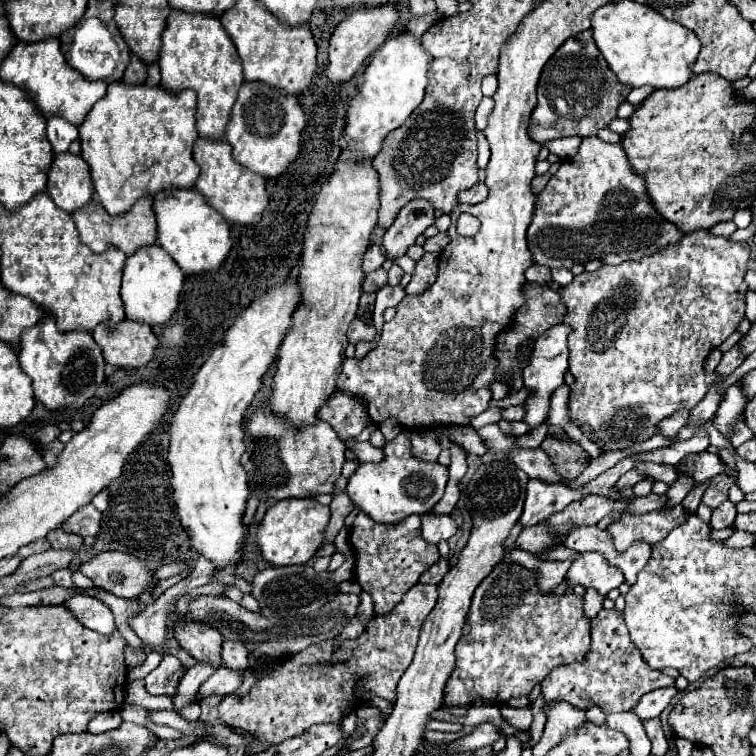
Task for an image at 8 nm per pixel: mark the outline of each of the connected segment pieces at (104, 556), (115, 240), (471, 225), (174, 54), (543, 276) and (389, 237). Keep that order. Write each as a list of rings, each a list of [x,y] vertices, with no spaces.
[[[99,552],[91,560],[83,562],[79,570],[95,582],[95,586],[119,596],[139,598],[143,592],[153,594],[159,586],[155,572],[145,560],[123,552]]]
[[[143,196],[143,198],[139,198],[139,202],[135,202],[135,206],[131,206],[131,210],[127,214],[111,216],[111,214],[107,214],[107,210],[103,210],[103,206],[97,200],[87,202],[87,206],[73,212],[73,220],[75,220],[81,242],[87,244],[97,254],[103,252],[109,244],[123,250],[125,254],[133,254],[141,246],[155,244],[157,242],[157,226],[155,226],[155,214],[151,210],[151,204],[153,204],[153,198]]]
[[[461,214],[459,216],[459,222],[457,222],[457,232],[461,236],[475,236],[479,232],[479,226],[481,226],[481,222],[475,216]]]
[[[171,10],[165,30],[161,34],[161,50],[159,50],[159,68],[161,68],[161,82],[171,92],[179,92],[185,88],[191,88],[197,92],[197,132],[203,138],[223,138],[225,126],[229,122],[231,106],[235,104],[237,90],[243,84],[243,72],[241,72],[241,60],[239,54],[227,38],[227,32],[223,30],[221,22],[211,14],[201,12],[183,12],[183,10]]]
[[[531,264],[531,266],[525,270],[525,278],[531,280],[531,282],[547,284],[547,282],[551,280],[551,270],[547,270],[545,266],[539,266],[539,264]]]
[[[411,200],[403,210],[399,210],[395,222],[387,228],[383,236],[383,250],[387,258],[395,258],[405,254],[405,250],[415,242],[419,234],[425,232],[433,224],[435,208],[427,200]]]

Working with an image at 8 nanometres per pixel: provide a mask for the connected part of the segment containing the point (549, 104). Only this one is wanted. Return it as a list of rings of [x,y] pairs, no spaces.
[[[591,30],[575,34],[575,38],[569,38],[549,58],[547,66],[541,72],[537,106],[529,122],[529,138],[543,144],[547,140],[565,136],[595,136],[615,118],[617,106],[625,100],[629,92],[631,86],[623,86],[599,54]]]

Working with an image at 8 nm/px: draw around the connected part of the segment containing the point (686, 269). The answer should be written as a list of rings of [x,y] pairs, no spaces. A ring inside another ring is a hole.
[[[695,230],[691,234],[685,234],[675,246],[667,246],[663,250],[657,250],[655,254],[641,258],[639,262],[635,260],[627,260],[623,264],[617,266],[609,266],[603,264],[599,270],[595,272],[583,272],[579,276],[573,278],[571,284],[561,286],[557,290],[557,294],[561,296],[561,300],[567,306],[567,314],[563,314],[561,324],[571,326],[571,334],[569,334],[569,372],[575,376],[575,382],[571,384],[571,398],[569,398],[569,414],[571,420],[581,426],[581,424],[589,424],[597,438],[599,438],[599,446],[601,450],[625,450],[629,446],[633,446],[637,440],[647,440],[655,434],[655,424],[659,420],[663,420],[665,416],[673,414],[679,408],[693,408],[707,392],[707,386],[719,378],[709,376],[703,370],[703,362],[709,356],[711,350],[715,350],[719,344],[723,344],[733,330],[737,330],[737,324],[743,320],[745,316],[745,294],[747,294],[747,284],[743,280],[745,272],[747,272],[747,262],[749,262],[749,254],[751,248],[747,242],[733,242],[731,238],[719,238],[713,236],[709,230]],[[635,310],[635,324],[629,324],[629,312]],[[619,318],[623,318],[625,322],[619,328]]]

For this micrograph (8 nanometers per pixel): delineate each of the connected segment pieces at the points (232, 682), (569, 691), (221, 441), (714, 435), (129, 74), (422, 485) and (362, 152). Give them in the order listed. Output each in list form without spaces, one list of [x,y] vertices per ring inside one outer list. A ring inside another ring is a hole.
[[[221,666],[219,670],[215,670],[201,686],[197,700],[201,700],[203,696],[209,694],[217,694],[217,696],[225,696],[235,692],[243,682],[243,674],[235,674],[235,670],[227,670],[225,666]]]
[[[611,608],[611,610],[601,610],[593,620],[591,620],[591,654],[585,656],[583,662],[575,662],[571,666],[561,666],[553,670],[547,680],[541,684],[541,698],[545,700],[543,712],[551,708],[553,702],[573,702],[575,708],[579,710],[589,710],[591,706],[599,706],[605,714],[615,714],[615,712],[625,712],[631,710],[637,700],[657,688],[673,686],[673,678],[665,676],[659,670],[653,670],[643,662],[639,650],[629,638],[627,626],[623,622],[623,612]]]
[[[291,280],[269,288],[259,300],[251,302],[227,330],[225,342],[217,346],[199,368],[191,390],[181,400],[171,420],[167,460],[173,472],[171,486],[177,512],[195,550],[213,560],[215,566],[239,562],[243,556],[241,518],[249,498],[249,486],[247,474],[239,464],[239,458],[245,452],[241,420],[261,386],[261,376],[277,356],[297,304],[299,288],[297,282]]]
[[[706,421],[700,422],[697,426],[698,429],[704,429],[709,434],[710,445],[716,446],[718,449],[727,447],[729,442],[723,438],[723,435],[712,425],[709,425]]]
[[[131,54],[131,62],[129,66],[125,68],[125,74],[123,74],[123,80],[125,82],[131,82],[131,84],[139,84],[147,78],[147,68],[145,68],[145,62],[141,62],[141,58],[137,58],[135,54]]]
[[[399,434],[383,446],[381,462],[359,464],[359,468],[347,480],[347,494],[353,504],[381,524],[395,524],[407,518],[409,514],[431,512],[433,506],[441,500],[443,488],[449,480],[449,472],[439,462],[423,462],[411,454],[409,438]]]
[[[403,30],[385,40],[385,44],[371,56],[363,72],[363,84],[357,96],[347,104],[345,124],[345,156],[347,158],[375,158],[381,150],[383,138],[399,128],[409,114],[421,104],[427,88],[427,72],[431,54],[427,54],[415,34]]]

